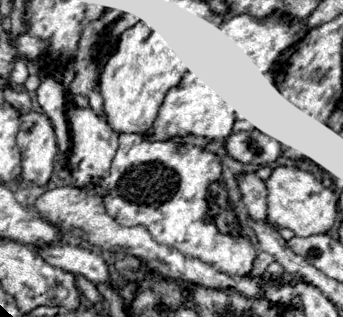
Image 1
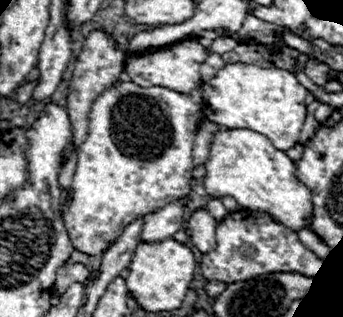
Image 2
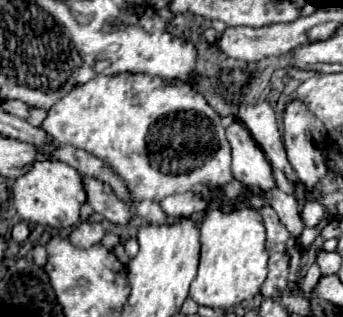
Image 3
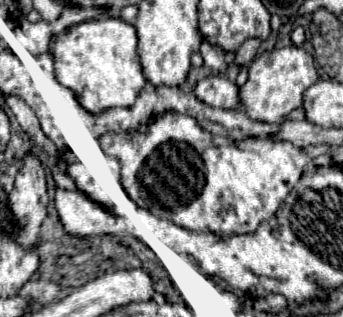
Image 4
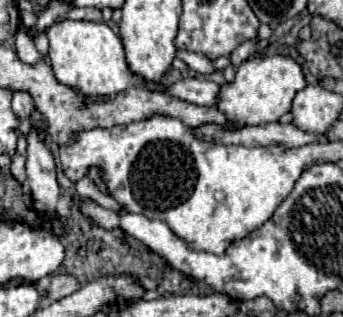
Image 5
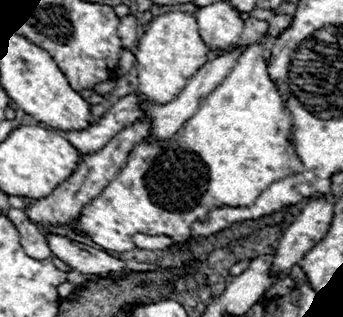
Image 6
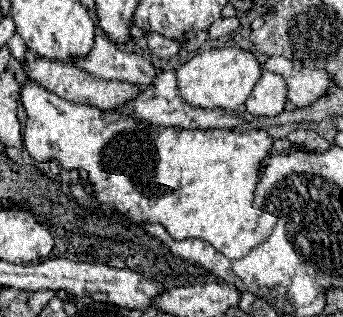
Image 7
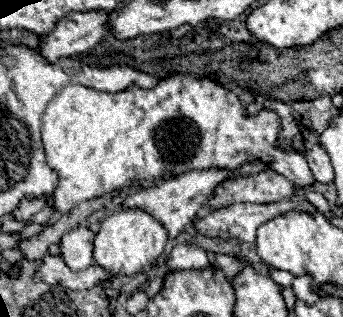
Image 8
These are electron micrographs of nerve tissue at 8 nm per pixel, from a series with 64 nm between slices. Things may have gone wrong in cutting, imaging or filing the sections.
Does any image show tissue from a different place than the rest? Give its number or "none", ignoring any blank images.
none

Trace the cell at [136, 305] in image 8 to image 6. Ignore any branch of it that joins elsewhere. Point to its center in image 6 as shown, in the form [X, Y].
[128, 31]

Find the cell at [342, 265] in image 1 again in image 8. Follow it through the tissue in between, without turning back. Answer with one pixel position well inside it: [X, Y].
[74, 246]

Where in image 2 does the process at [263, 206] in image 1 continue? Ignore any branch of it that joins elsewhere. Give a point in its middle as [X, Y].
[160, 225]

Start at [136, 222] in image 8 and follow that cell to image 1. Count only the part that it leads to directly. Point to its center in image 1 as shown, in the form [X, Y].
[300, 204]

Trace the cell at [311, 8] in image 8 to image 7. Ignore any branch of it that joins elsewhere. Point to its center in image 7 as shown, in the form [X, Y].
[14, 235]

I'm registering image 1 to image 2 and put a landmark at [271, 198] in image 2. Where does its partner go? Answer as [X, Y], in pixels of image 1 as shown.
[273, 39]

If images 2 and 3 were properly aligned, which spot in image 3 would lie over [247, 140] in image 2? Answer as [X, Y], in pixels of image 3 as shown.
[192, 248]

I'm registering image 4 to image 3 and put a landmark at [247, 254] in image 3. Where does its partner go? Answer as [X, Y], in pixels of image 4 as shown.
[84, 80]

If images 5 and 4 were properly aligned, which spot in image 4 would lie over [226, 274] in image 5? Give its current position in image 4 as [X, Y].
[239, 271]

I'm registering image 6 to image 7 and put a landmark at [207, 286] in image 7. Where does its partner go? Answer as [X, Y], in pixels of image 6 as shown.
[304, 208]

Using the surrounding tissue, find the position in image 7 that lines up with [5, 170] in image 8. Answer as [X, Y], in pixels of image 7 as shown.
[300, 193]

